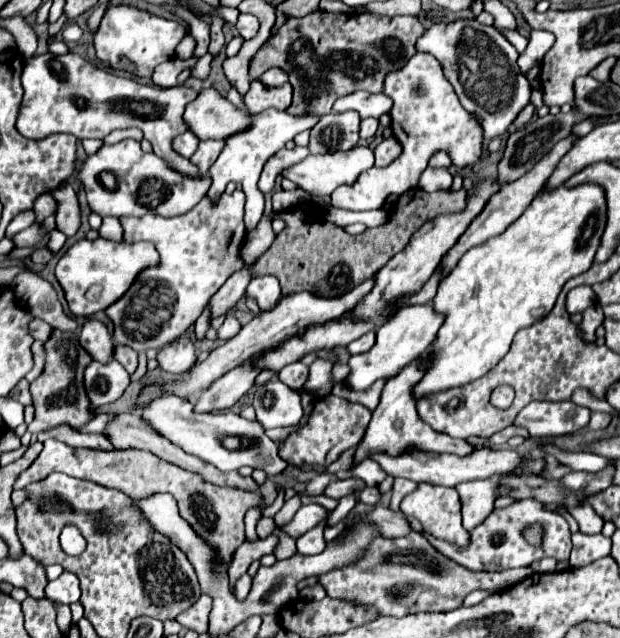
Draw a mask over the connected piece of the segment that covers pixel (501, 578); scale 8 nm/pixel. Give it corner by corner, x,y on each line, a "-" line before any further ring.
412,532
406,538
388,540
380,538
372,542
366,556
338,572
320,576
320,584
330,598
354,600
356,604
368,604
382,614
412,614
412,612
448,612
462,606
462,600
474,590
496,592
508,588
522,578
530,576
532,568
514,568
504,572
468,572
456,562
442,556
422,534

